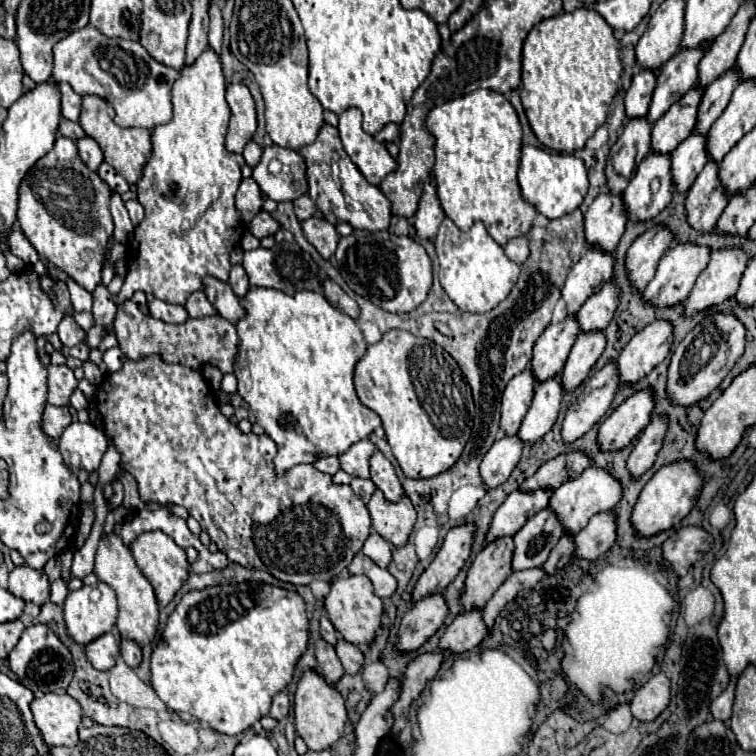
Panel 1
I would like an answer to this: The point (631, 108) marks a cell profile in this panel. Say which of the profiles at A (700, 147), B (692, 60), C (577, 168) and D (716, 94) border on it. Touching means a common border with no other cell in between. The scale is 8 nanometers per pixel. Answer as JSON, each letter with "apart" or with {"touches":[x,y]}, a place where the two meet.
{"A":"apart","B":{"touches":[652,92]},"C":"apart","D":"apart"}

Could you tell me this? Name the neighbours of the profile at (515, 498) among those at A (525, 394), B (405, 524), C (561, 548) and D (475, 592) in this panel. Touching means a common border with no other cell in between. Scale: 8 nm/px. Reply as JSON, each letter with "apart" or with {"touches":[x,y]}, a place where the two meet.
{"A":"apart","B":"apart","C":"apart","D":{"touches":[499,537]}}

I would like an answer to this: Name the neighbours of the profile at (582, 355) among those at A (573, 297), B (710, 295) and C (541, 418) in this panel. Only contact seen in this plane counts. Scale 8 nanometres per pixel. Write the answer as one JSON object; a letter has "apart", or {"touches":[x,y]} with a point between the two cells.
{"A":"apart","B":"apart","C":{"touches":[562,384]}}

